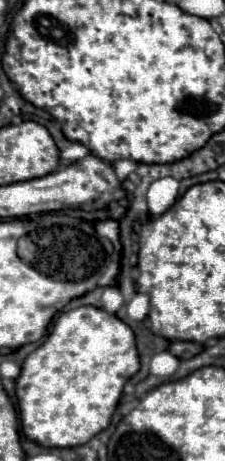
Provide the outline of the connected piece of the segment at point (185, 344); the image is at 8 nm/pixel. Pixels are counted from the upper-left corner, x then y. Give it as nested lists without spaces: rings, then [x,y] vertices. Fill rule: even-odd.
[[[171,341],[169,343],[169,353],[175,355],[177,359],[191,359],[193,355],[197,355],[203,347],[195,345],[195,343],[189,343],[189,341]]]

